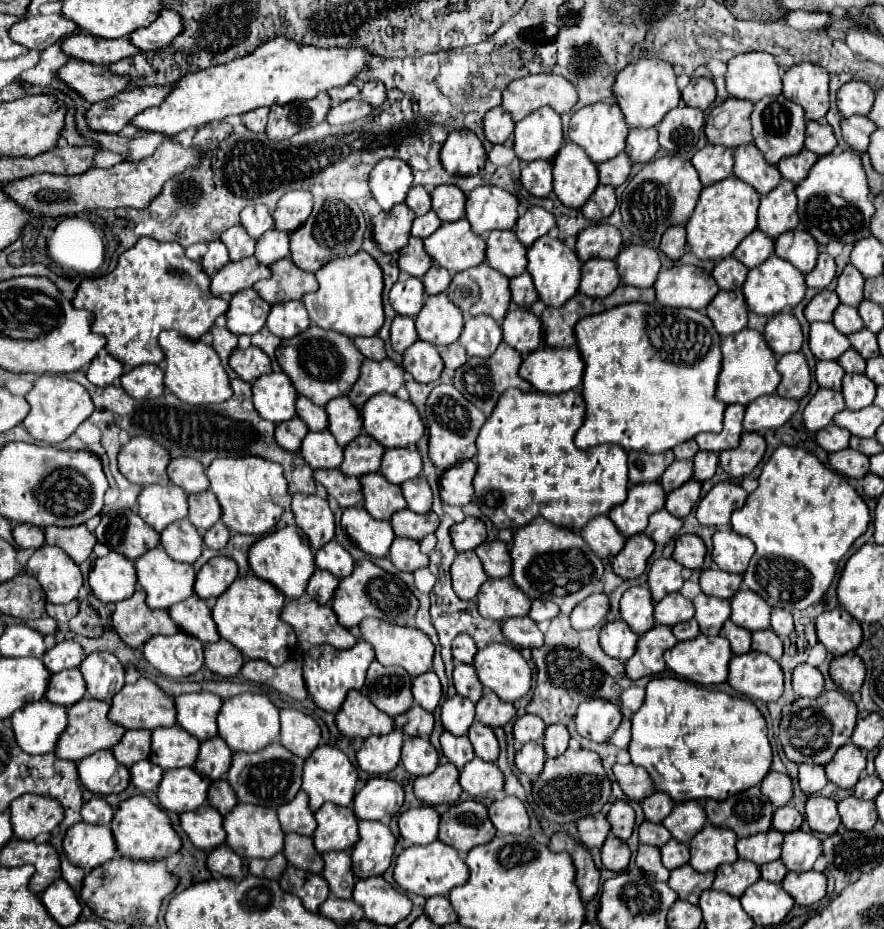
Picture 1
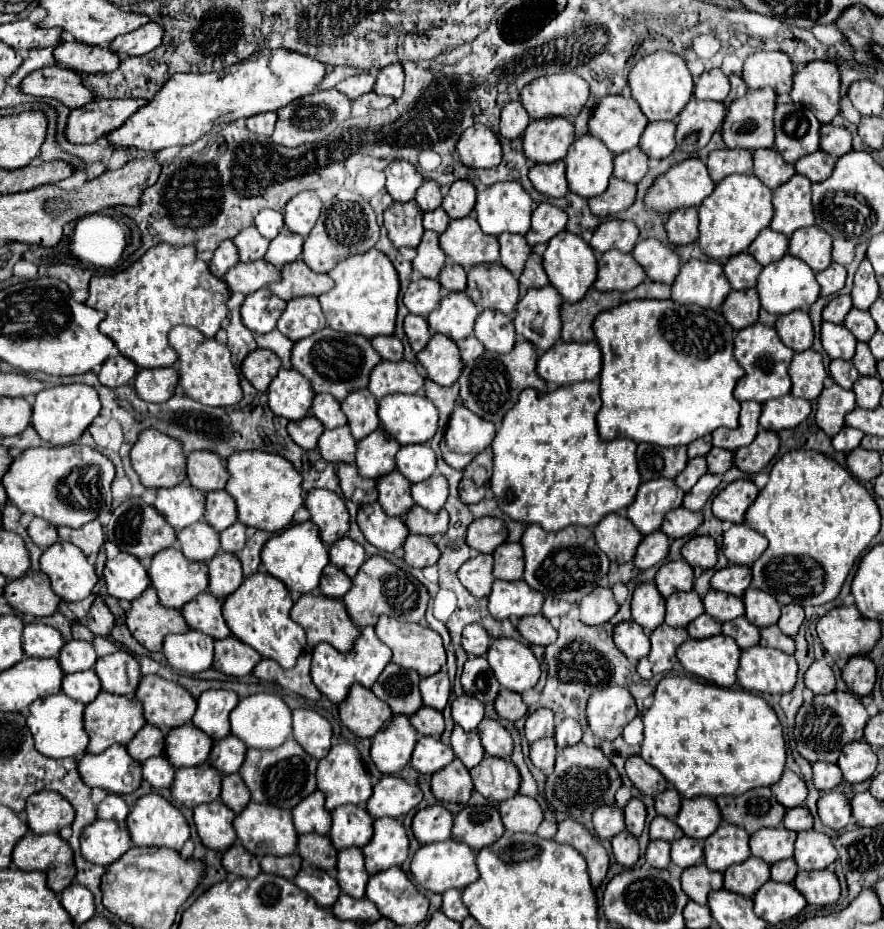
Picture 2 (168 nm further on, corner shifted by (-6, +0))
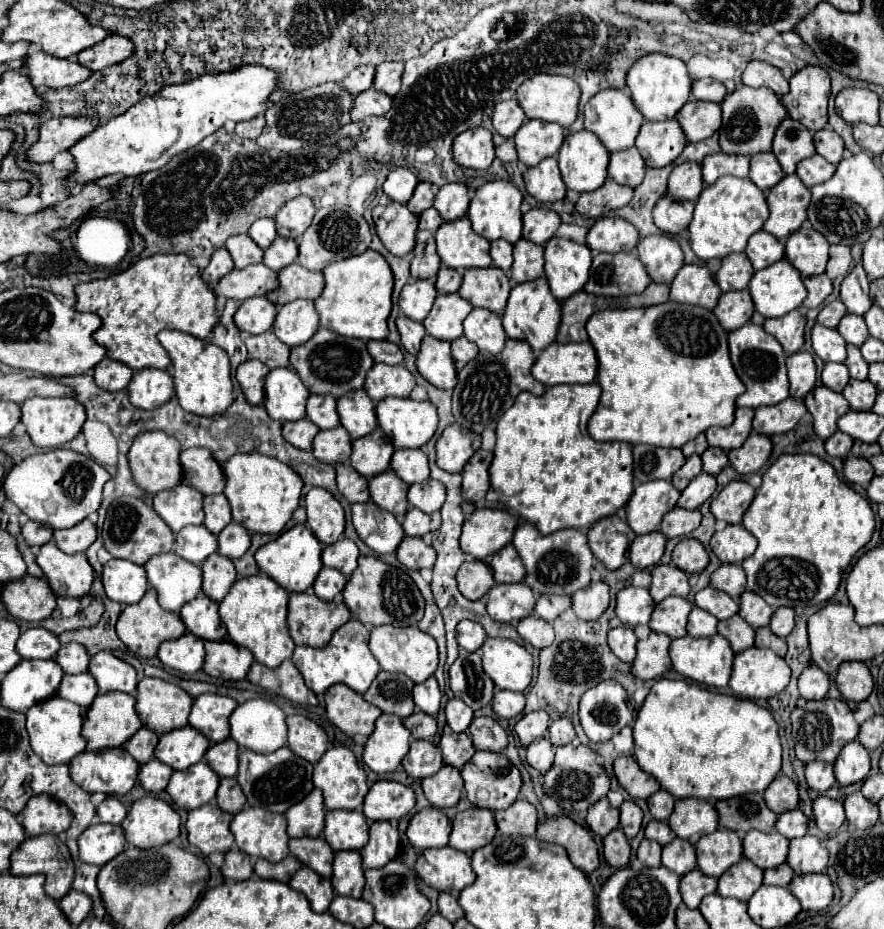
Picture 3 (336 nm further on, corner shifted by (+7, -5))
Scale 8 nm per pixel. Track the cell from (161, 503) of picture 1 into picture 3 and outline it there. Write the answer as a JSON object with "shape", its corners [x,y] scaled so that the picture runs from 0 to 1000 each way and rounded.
{"shape":[[[202,520],[196,526],[182,529],[173,535],[173,548],[184,557],[196,574],[212,565],[227,565],[230,561],[230,533],[212,520]]]}

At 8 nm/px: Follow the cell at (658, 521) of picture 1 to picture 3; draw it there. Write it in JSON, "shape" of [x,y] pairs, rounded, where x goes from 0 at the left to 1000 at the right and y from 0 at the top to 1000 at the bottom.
{"shape":[[[764,546],[761,550],[757,550],[752,557],[750,557],[750,563],[748,563],[748,572],[761,580],[761,578],[775,578],[779,576],[784,569],[788,569],[793,563],[793,550],[779,550],[779,548],[770,548],[770,546]]]}

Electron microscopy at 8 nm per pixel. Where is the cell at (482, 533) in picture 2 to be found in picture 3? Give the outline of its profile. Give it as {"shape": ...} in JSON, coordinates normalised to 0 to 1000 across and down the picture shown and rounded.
{"shape":[[[540,546],[526,561],[521,574],[521,591],[535,602],[551,602],[567,593],[583,574],[587,557],[558,546]]]}

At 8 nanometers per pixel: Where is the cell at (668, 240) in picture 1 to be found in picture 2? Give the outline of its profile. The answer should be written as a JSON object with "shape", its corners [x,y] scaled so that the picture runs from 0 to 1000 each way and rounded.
{"shape":[[[771,224],[760,228],[753,239],[756,260],[760,265],[776,265],[790,256],[790,228],[787,224]]]}

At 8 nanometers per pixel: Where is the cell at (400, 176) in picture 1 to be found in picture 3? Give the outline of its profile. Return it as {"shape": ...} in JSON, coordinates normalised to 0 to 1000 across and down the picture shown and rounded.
{"shape":[[[449,180],[440,186],[438,195],[433,197],[433,206],[442,216],[463,216],[472,197],[474,197],[474,193],[465,182]]]}

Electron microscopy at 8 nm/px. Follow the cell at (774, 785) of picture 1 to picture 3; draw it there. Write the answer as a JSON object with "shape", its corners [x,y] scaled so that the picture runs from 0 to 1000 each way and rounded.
{"shape":[[[881,834],[865,851],[865,864],[870,871],[874,871],[879,877],[888,873],[897,873],[904,869],[904,851],[897,839],[890,834]]]}

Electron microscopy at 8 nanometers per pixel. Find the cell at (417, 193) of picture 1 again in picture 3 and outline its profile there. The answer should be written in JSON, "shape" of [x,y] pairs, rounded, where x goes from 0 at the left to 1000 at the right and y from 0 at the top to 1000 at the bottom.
{"shape":[[[483,195],[474,197],[472,203],[469,203],[469,208],[467,208],[467,212],[460,219],[463,227],[479,229],[481,225],[485,225],[490,221],[490,216],[492,216],[492,208],[494,208],[494,203],[492,203],[490,197],[483,197]]]}

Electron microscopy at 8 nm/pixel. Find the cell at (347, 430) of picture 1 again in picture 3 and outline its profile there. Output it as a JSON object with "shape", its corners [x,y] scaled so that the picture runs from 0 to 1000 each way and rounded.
{"shape":[[[413,419],[402,423],[390,423],[381,432],[381,442],[386,449],[386,457],[395,464],[399,473],[406,473],[426,462],[426,445],[424,434],[420,434]]]}

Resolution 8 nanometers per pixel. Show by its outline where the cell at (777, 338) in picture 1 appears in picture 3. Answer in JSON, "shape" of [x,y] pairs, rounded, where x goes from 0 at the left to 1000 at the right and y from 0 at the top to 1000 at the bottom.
{"shape":[[[902,333],[881,341],[881,343],[868,343],[865,356],[886,371],[890,382],[902,380],[908,374],[908,358],[911,358],[911,339],[906,339]]]}

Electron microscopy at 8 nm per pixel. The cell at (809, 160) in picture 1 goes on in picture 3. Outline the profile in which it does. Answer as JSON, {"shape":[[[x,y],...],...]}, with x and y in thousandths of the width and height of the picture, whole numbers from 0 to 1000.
{"shape":[[[920,167],[902,178],[902,188],[913,201],[938,195],[942,186],[945,186],[945,180],[938,173],[933,173],[929,167]]]}

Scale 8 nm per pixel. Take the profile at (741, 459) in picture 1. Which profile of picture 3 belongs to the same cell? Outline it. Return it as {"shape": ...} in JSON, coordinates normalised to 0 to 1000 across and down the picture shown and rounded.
{"shape":[[[850,466],[836,483],[825,485],[822,490],[825,490],[827,503],[834,509],[845,511],[845,509],[856,509],[868,498],[872,483],[874,483],[874,479],[872,479],[872,473],[868,468]]]}

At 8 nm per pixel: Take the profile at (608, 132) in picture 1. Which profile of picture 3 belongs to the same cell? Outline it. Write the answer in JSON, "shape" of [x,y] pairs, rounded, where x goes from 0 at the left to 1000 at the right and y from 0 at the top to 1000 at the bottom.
{"shape":[[[684,96],[684,98],[675,100],[673,104],[669,104],[666,111],[662,113],[662,139],[675,143],[678,150],[682,152],[682,156],[691,165],[716,158],[727,130],[730,130],[730,126],[725,124],[721,113],[716,111],[714,102],[705,100],[702,96]]]}

